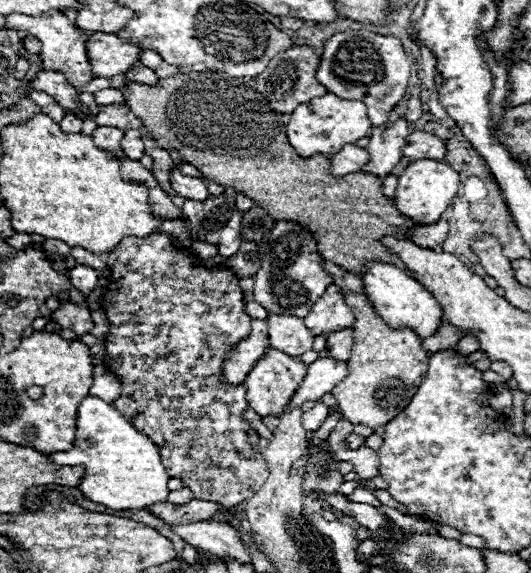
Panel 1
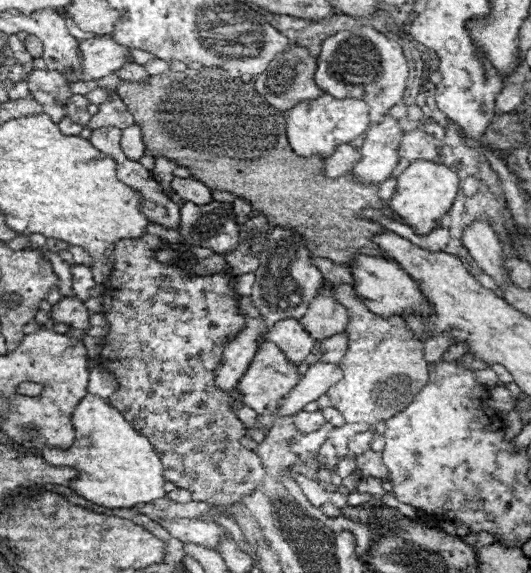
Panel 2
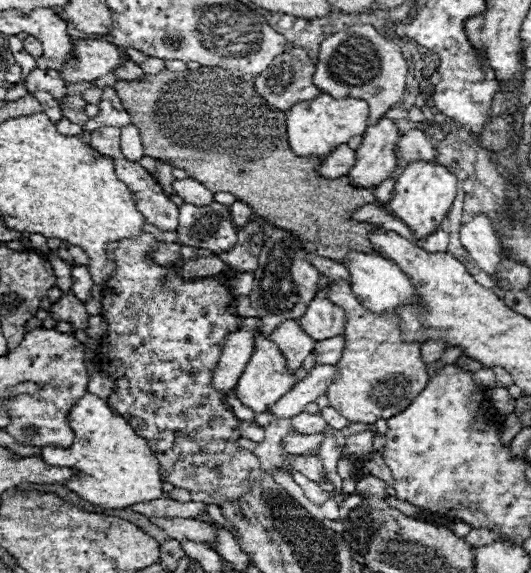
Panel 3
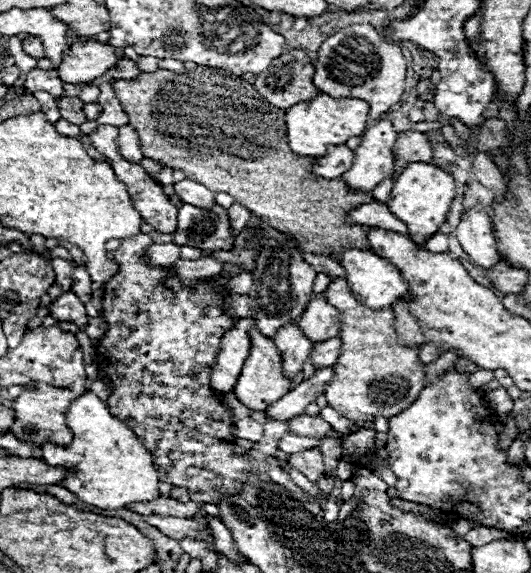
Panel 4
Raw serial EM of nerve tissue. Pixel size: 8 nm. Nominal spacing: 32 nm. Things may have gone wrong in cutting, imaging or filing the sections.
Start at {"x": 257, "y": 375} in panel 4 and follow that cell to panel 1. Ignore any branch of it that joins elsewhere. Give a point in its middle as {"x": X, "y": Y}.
{"x": 272, "y": 384}

